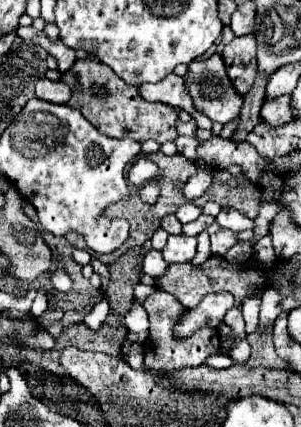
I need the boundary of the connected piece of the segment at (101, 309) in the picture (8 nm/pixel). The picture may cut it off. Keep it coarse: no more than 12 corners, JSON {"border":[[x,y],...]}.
{"border":[[106,299],[96,303],[84,317],[90,329],[100,329],[108,317]]}

